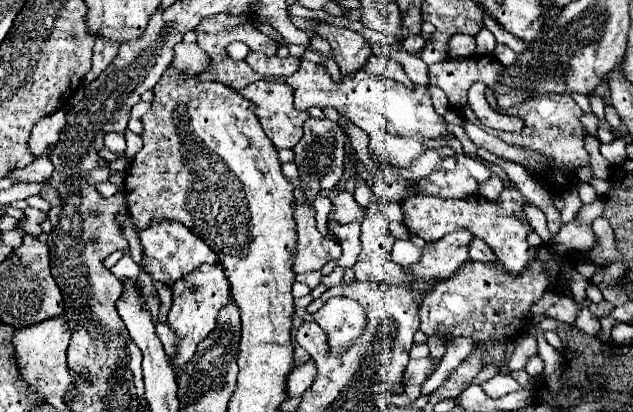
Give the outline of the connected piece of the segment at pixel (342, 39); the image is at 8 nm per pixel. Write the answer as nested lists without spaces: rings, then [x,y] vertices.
[[[290,16],[290,20],[298,30],[306,32],[308,38],[320,36],[330,42],[332,58],[336,60],[344,76],[360,70],[360,66],[370,56],[369,43],[358,32],[352,32],[344,26],[334,26],[324,20],[306,20],[306,18],[296,18],[296,16]]]

